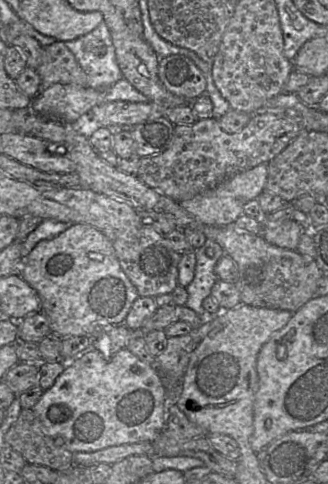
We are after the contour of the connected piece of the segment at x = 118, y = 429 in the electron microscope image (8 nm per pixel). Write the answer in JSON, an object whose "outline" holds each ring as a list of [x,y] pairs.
{"outline":[[[127,348],[117,351],[110,359],[105,359],[97,349],[90,349],[65,363],[65,369],[54,385],[43,392],[32,408],[45,432],[58,446],[71,453],[94,452],[122,444],[153,442],[164,429],[167,409],[168,392],[160,372]]]}

